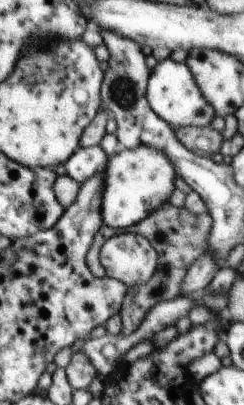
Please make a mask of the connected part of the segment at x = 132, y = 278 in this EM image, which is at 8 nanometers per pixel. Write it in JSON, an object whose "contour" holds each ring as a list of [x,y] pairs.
{"contour":[[[120,232],[112,235],[100,249],[99,263],[105,276],[137,287],[148,282],[157,264],[156,249],[140,234]]]}

